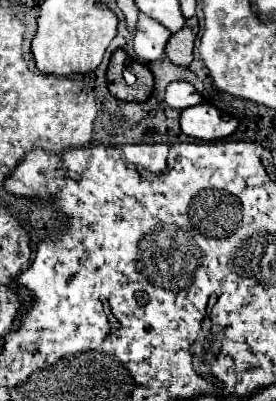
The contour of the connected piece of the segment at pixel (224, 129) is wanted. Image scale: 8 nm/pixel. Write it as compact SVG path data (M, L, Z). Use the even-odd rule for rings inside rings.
M194 105L182 111L180 127L186 135L202 139L202 141L216 141L232 135L238 127L234 117L222 117L222 113L214 105Z

